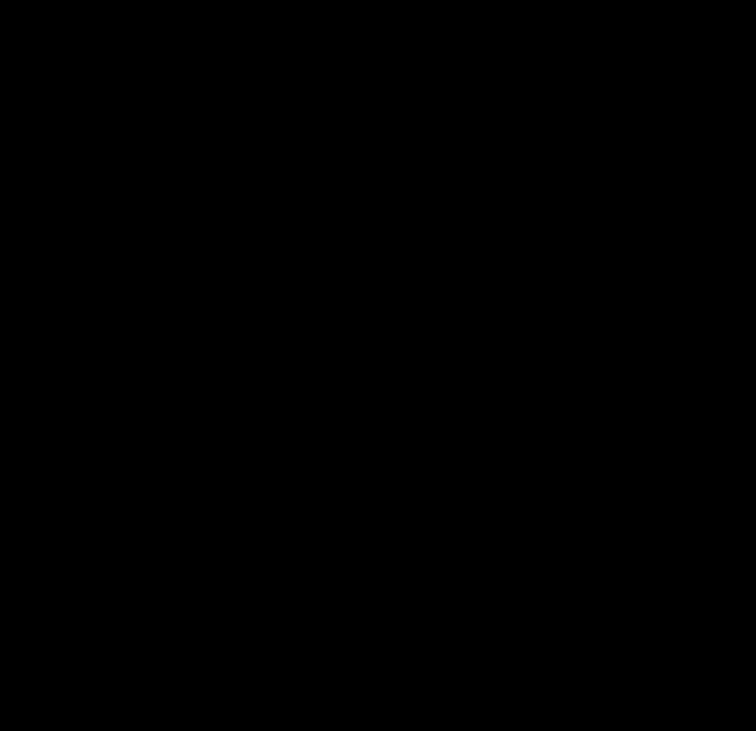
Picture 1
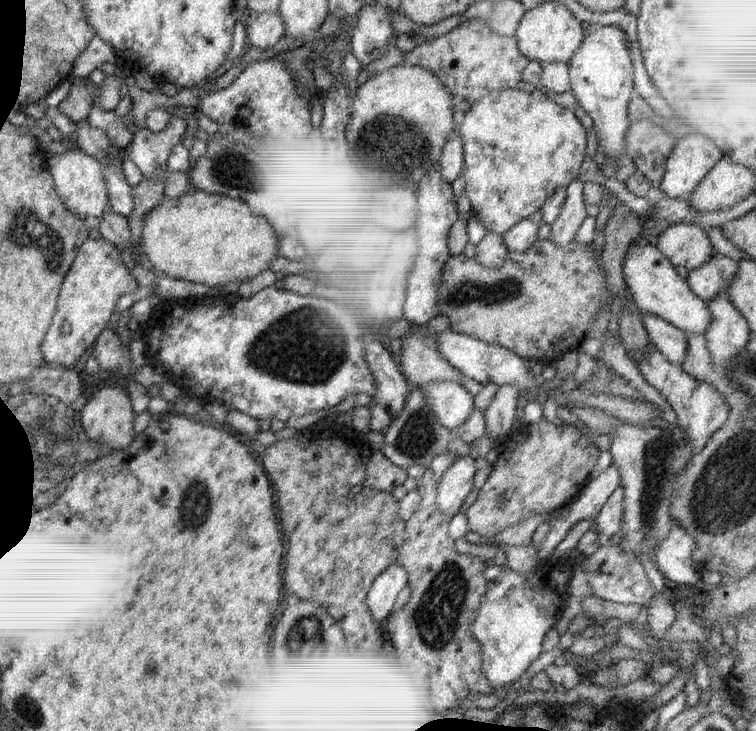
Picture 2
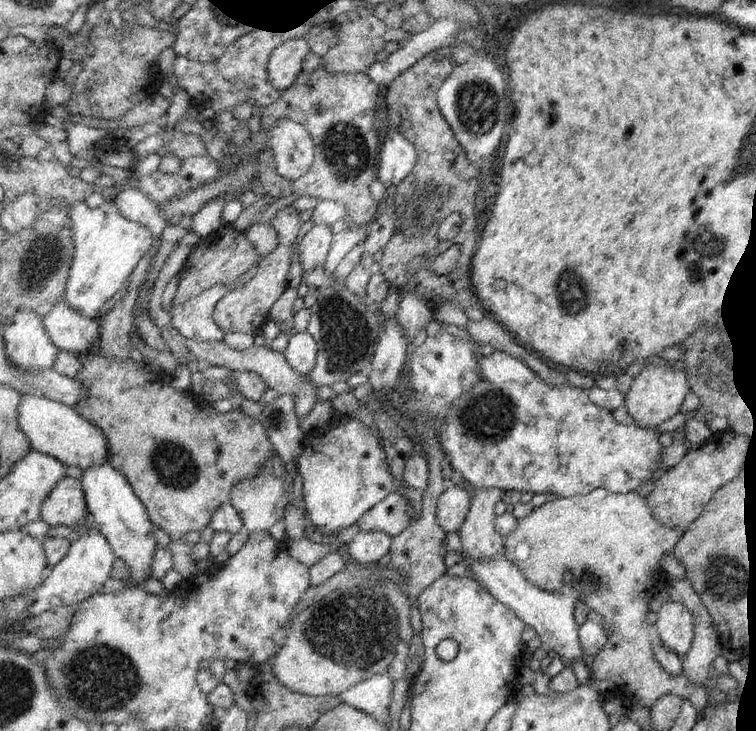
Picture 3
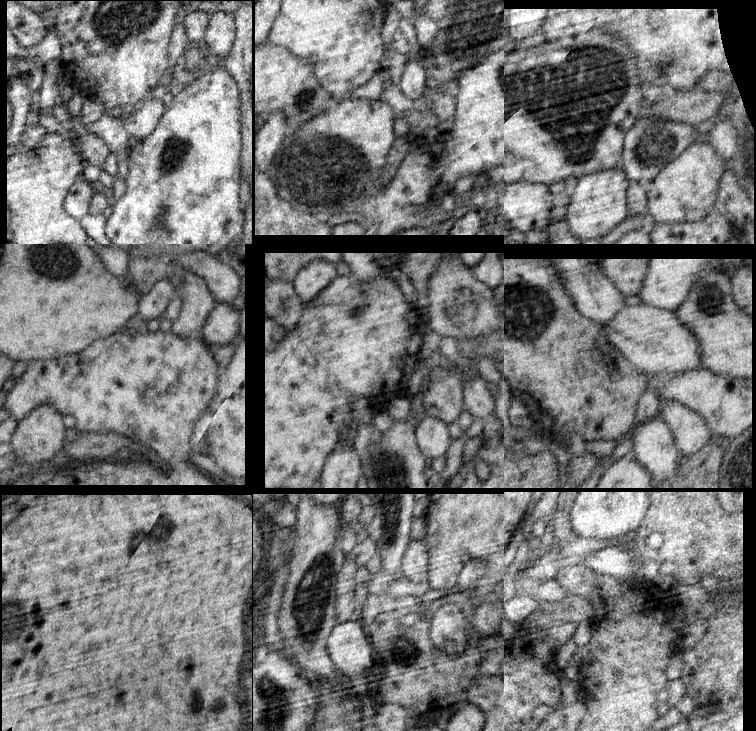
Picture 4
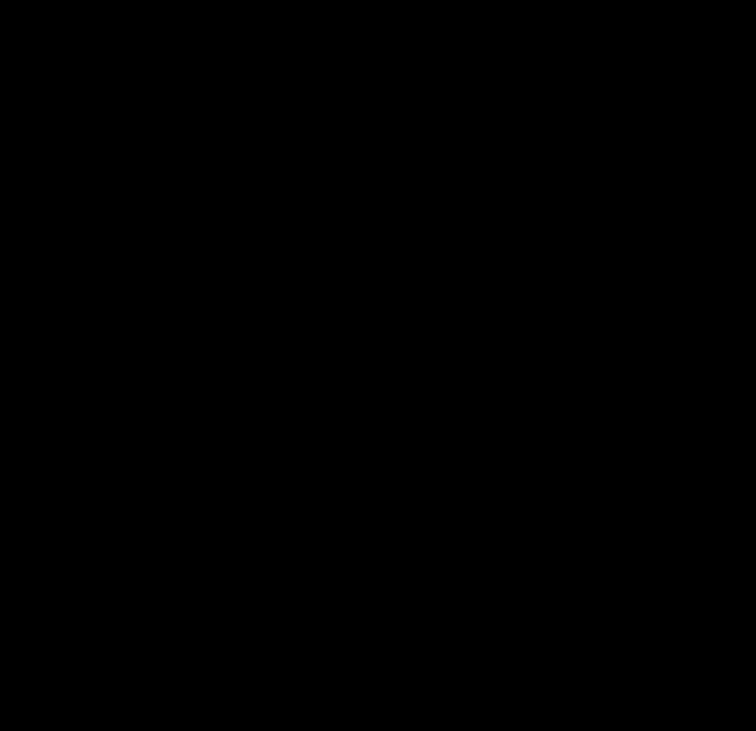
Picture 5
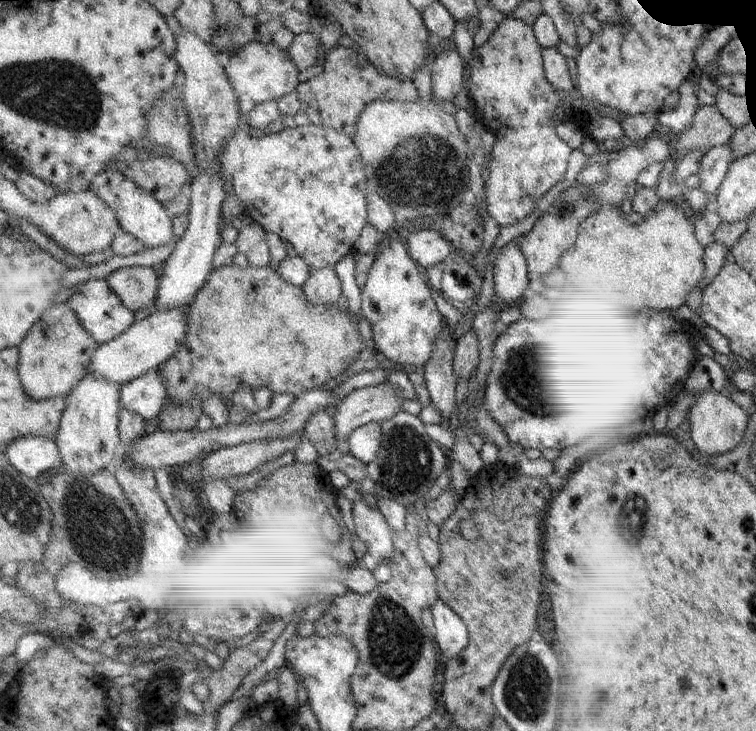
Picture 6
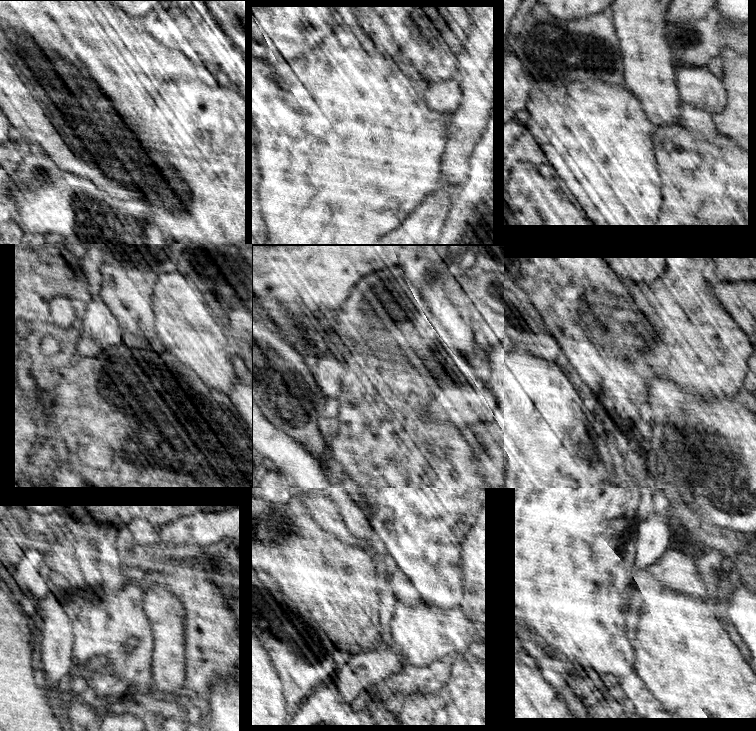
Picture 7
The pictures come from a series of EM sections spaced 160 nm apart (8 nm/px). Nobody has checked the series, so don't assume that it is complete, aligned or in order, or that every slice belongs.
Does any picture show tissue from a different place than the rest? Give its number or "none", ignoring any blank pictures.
7

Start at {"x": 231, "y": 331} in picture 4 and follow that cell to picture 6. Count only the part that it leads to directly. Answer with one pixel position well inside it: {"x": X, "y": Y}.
{"x": 510, "y": 279}

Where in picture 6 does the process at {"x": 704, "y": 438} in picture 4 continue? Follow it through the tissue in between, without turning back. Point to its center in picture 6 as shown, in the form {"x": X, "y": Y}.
{"x": 88, "y": 437}

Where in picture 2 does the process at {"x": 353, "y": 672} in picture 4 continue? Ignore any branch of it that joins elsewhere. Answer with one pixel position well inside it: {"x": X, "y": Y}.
{"x": 385, "y": 588}

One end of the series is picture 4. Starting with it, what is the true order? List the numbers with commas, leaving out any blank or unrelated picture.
4, 3, 6, 2

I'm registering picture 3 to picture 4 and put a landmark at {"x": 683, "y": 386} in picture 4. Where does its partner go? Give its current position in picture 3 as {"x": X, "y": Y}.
{"x": 22, "y": 372}

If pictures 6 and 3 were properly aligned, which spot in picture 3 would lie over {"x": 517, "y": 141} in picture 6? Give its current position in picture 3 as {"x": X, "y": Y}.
{"x": 454, "y": 656}

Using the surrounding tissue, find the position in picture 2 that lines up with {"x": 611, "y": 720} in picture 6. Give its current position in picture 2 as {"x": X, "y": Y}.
{"x": 224, "y": 692}

